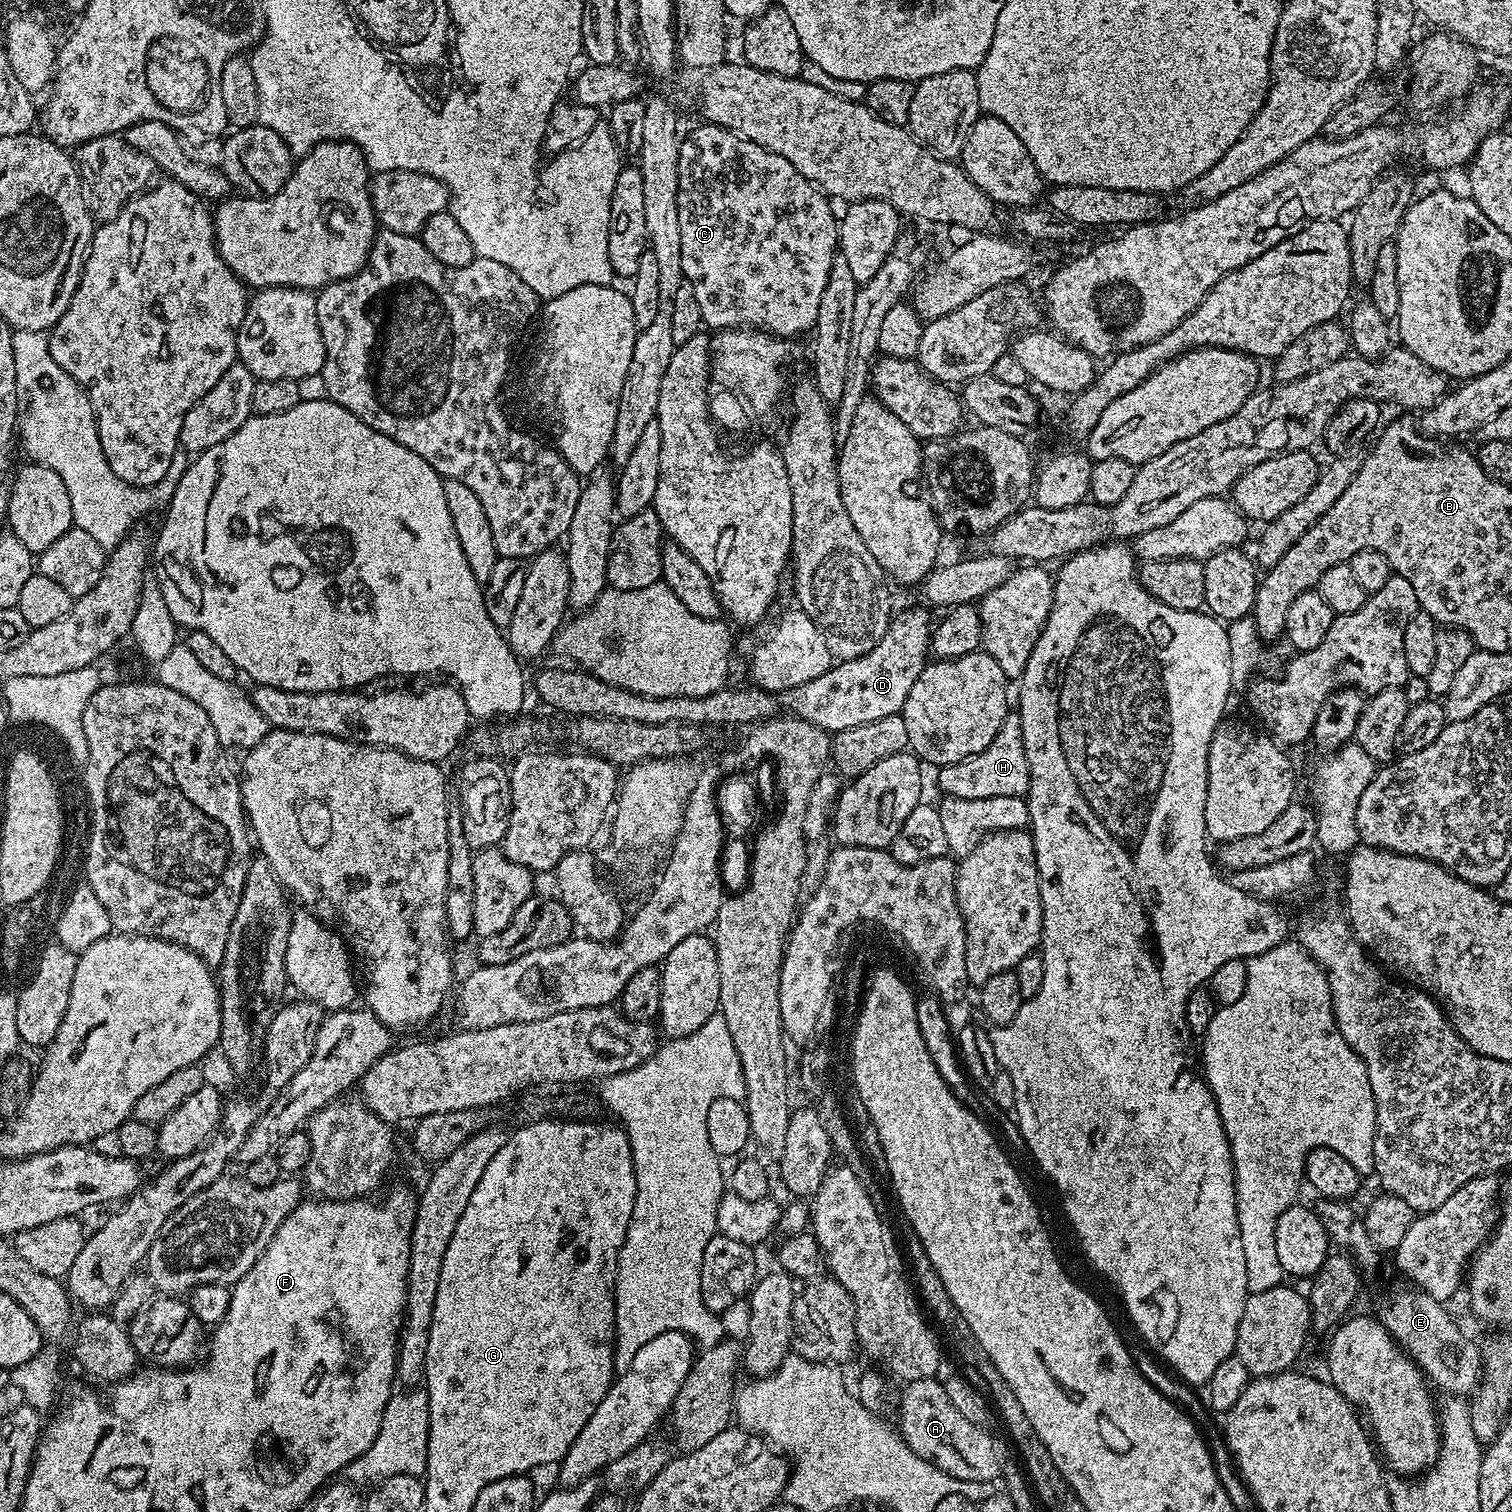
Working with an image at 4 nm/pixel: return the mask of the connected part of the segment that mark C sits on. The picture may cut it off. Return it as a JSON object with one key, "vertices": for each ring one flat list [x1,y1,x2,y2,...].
{"vertices":[[700,122,692,132,689,140,680,140,680,161,678,162,678,217,681,230,682,270,685,281,694,286,694,299,698,301,698,310,702,310,702,318,712,330,726,328,742,328,767,332,777,338,793,338,803,332,811,333,818,318,818,302,822,302,822,290,826,290,826,278,830,278,830,270,834,258,838,254,838,216,832,213,829,197,817,188,811,180,806,179,786,158,758,146,754,142,744,140,717,124]]}

